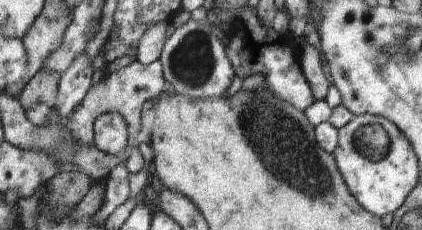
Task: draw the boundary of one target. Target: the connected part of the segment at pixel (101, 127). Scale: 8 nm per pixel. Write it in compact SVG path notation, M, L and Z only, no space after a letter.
M110 111L95 118L93 143L109 155L125 156L130 144L127 121L118 111Z

